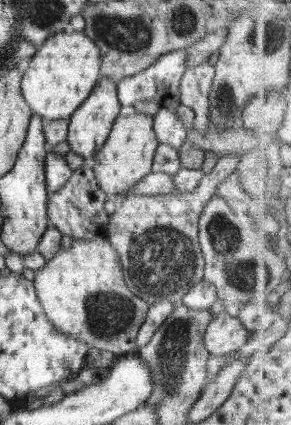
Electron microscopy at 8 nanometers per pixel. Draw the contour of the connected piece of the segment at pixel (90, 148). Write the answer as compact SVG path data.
M100 77L98 83L96 83L96 87L92 89L90 96L69 117L68 137L66 141L70 145L70 151L74 151L76 155L80 155L87 162L91 162L94 155L98 153L98 150L108 139L112 124L119 117L121 107L117 99L117 83L112 81L112 79L108 79L108 77Z

